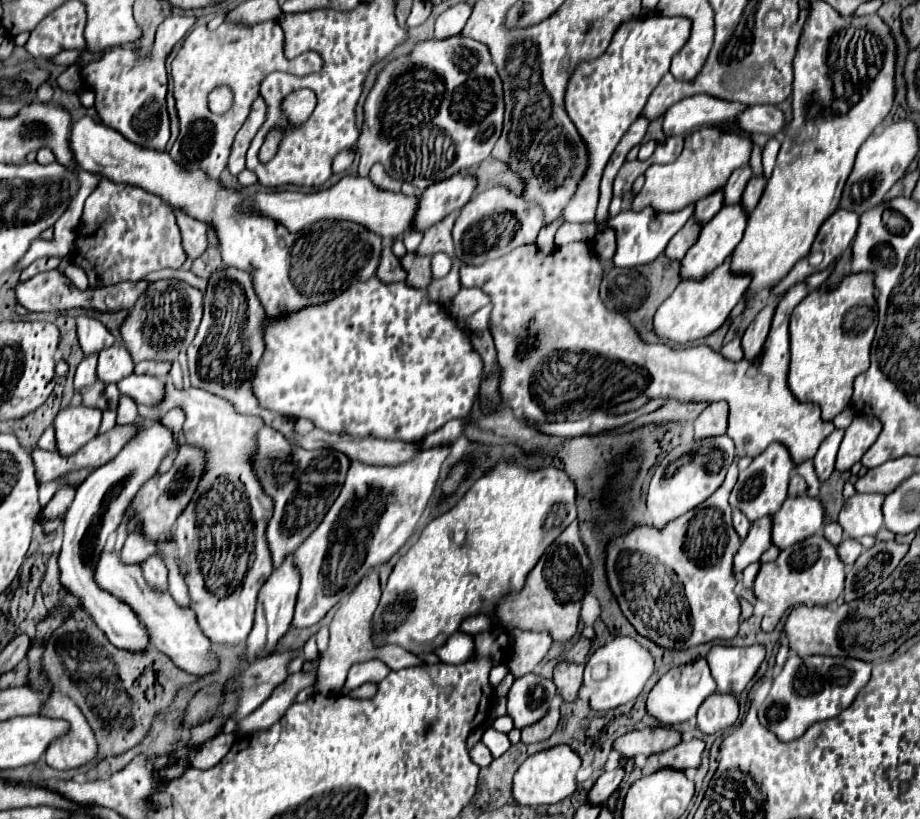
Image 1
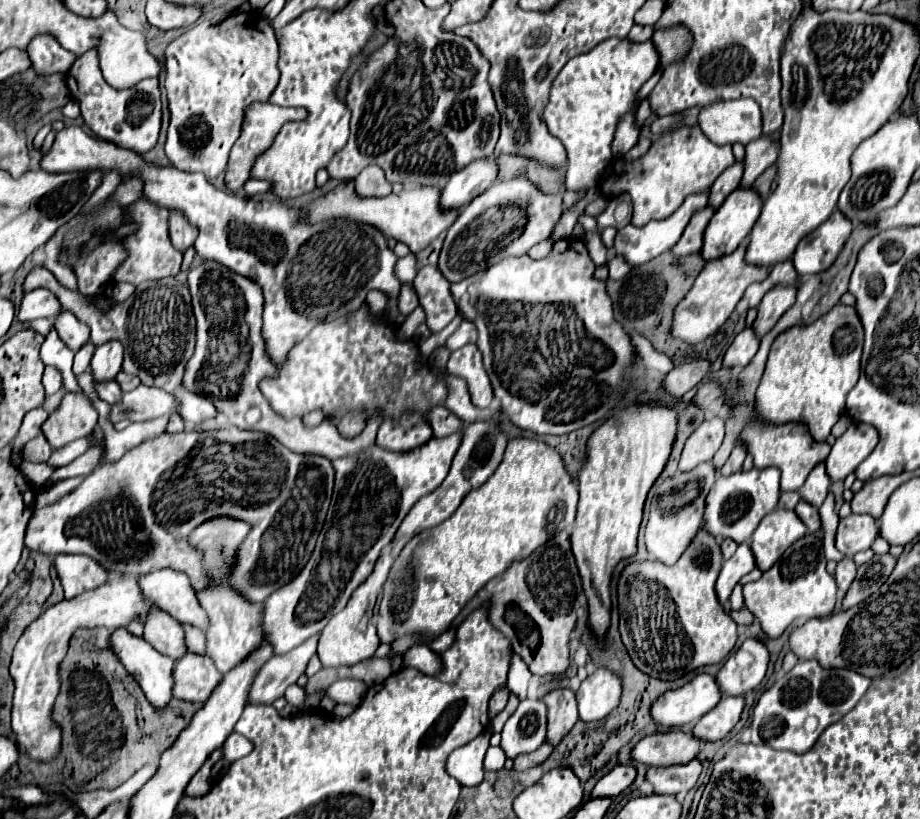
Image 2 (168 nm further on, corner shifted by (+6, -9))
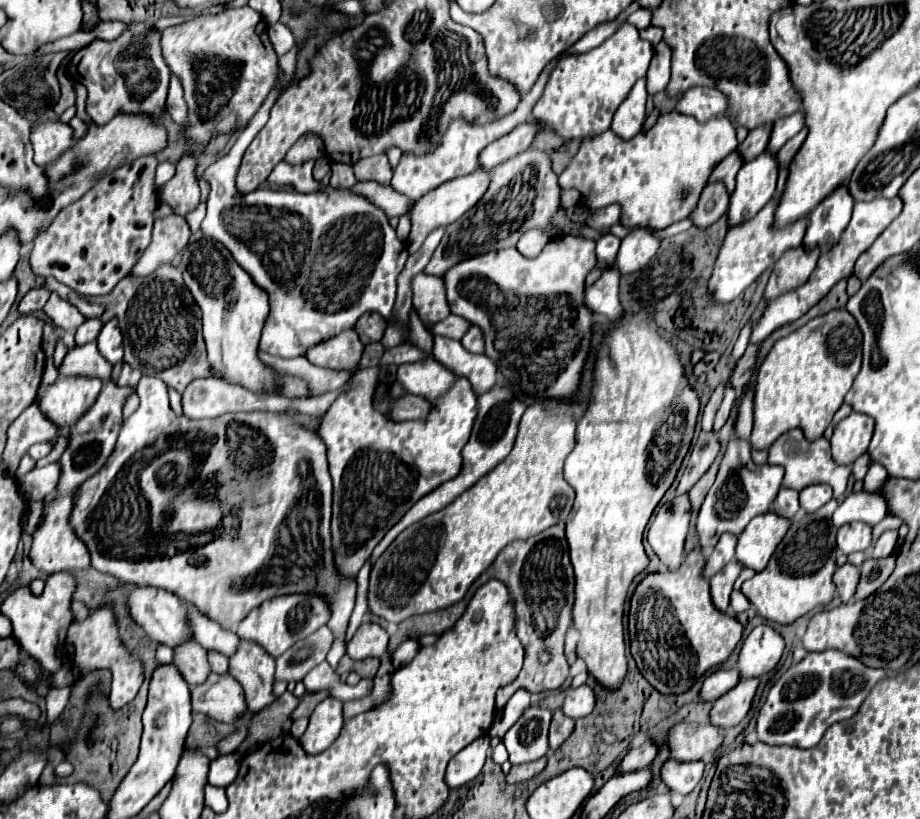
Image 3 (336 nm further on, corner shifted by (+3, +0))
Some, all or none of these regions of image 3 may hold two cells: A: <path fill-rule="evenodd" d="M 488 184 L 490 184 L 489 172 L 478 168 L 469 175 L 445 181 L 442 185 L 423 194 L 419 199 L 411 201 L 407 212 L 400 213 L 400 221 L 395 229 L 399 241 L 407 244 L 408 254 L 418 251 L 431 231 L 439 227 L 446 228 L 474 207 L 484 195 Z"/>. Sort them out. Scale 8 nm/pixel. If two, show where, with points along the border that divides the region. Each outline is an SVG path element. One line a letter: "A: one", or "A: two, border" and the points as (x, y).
A: two, border (406, 213), (410, 223), (407, 243)

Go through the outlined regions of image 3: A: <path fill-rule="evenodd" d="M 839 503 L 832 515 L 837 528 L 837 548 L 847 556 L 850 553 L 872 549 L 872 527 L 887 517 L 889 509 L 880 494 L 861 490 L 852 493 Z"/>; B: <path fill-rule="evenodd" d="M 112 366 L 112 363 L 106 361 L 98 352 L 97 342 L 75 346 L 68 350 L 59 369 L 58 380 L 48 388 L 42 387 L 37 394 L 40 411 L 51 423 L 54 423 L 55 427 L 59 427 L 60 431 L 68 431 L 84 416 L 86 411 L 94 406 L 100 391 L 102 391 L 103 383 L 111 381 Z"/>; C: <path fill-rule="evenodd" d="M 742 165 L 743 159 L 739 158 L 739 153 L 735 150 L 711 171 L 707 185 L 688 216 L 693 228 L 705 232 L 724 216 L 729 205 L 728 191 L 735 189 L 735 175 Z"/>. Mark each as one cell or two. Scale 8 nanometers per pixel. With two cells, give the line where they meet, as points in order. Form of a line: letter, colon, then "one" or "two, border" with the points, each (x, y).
A: two, border (872, 526), (867, 522), (854, 520), (845, 522), (837, 528)
B: two, border (59, 376), (96, 377), (103, 382)
C: two, border (707, 184), (719, 181), (728, 190)

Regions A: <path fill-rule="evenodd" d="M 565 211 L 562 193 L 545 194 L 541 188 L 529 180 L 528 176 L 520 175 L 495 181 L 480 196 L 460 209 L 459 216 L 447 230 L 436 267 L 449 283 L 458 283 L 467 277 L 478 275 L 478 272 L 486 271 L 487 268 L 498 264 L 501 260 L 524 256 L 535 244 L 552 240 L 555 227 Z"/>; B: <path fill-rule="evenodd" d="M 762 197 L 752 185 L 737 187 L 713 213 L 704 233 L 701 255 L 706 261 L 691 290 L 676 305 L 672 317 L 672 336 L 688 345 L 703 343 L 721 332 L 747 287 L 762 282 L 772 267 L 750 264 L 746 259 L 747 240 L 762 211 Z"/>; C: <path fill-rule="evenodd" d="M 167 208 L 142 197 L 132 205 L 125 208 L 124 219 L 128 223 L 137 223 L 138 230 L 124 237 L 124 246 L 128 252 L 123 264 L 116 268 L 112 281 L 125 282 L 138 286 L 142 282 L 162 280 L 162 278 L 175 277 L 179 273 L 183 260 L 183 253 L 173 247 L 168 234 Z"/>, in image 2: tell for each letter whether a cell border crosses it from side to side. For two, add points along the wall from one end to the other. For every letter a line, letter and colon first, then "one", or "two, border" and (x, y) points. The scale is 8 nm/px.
A: one
B: two, border (746, 242), (742, 242), (729, 253), (709, 259), (706, 262)
C: one

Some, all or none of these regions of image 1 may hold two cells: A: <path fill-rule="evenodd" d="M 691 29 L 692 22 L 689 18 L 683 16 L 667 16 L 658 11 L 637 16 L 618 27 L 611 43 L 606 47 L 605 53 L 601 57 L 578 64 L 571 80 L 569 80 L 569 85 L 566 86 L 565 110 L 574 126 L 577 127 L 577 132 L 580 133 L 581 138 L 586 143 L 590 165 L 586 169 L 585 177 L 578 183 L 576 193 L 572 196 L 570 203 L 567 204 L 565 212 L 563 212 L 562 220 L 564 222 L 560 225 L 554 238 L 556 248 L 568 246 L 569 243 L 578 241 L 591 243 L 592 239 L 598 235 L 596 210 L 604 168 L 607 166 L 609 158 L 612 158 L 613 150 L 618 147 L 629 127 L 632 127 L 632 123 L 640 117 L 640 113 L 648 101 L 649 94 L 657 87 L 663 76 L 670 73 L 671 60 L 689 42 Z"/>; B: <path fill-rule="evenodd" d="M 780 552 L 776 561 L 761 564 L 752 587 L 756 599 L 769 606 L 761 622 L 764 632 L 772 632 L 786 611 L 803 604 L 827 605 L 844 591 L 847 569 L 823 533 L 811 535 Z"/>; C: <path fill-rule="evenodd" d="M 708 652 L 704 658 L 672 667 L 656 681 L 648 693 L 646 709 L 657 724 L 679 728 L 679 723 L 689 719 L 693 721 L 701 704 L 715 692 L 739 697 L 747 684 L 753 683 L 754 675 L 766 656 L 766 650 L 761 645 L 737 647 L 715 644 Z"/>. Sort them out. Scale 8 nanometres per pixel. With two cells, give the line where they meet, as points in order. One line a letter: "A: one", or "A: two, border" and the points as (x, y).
A: two, border (595, 220), (587, 222), (564, 221)
B: one
C: two, border (705, 657), (710, 674), (716, 691)

